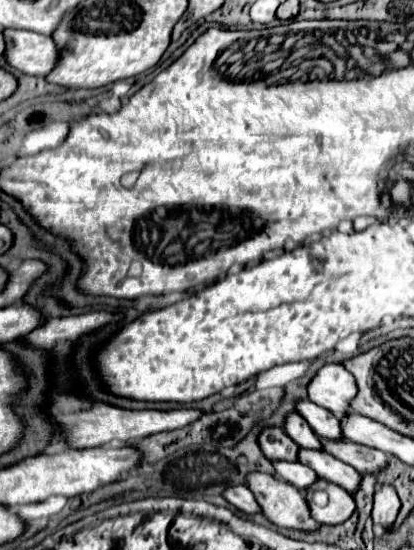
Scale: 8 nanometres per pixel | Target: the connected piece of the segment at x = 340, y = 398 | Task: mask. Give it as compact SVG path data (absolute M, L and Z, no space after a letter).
M324 365L308 385L308 397L316 405L332 411L340 421L350 413L350 401L358 395L354 375L342 365Z

